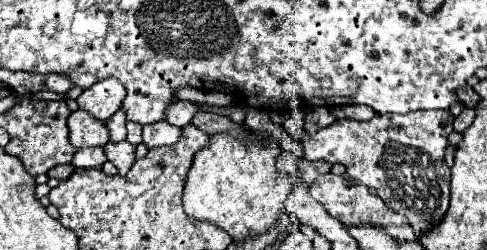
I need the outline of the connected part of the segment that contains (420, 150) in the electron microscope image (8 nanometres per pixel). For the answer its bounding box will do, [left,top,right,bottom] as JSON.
[301,110,453,232]

